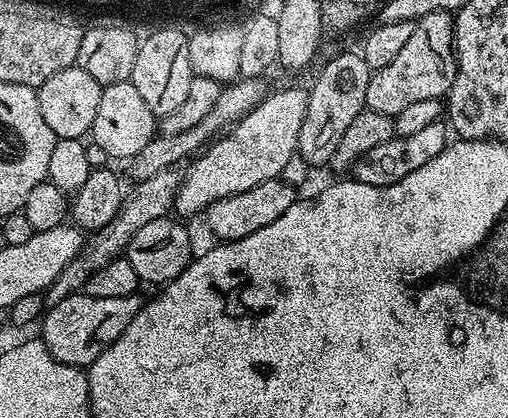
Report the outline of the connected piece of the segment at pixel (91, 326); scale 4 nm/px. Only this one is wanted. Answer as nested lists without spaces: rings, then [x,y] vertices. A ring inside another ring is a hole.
[[[85,291],[59,296],[54,306],[45,310],[41,318],[42,333],[40,339],[48,347],[52,359],[79,367],[88,367],[107,349],[124,331],[128,323],[136,319],[142,310],[144,301],[138,293],[119,295],[113,299],[96,299]]]

